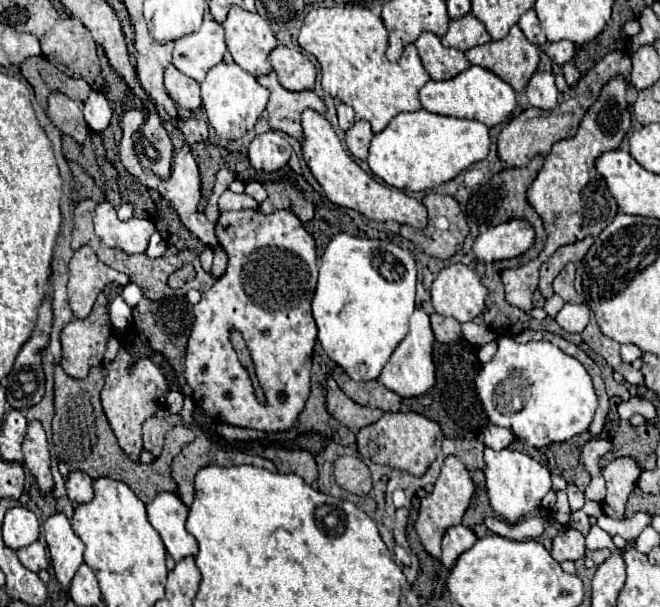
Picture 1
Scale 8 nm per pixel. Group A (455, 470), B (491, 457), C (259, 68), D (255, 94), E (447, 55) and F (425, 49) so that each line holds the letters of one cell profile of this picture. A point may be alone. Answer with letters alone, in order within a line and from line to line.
A
B
C
D
E F

